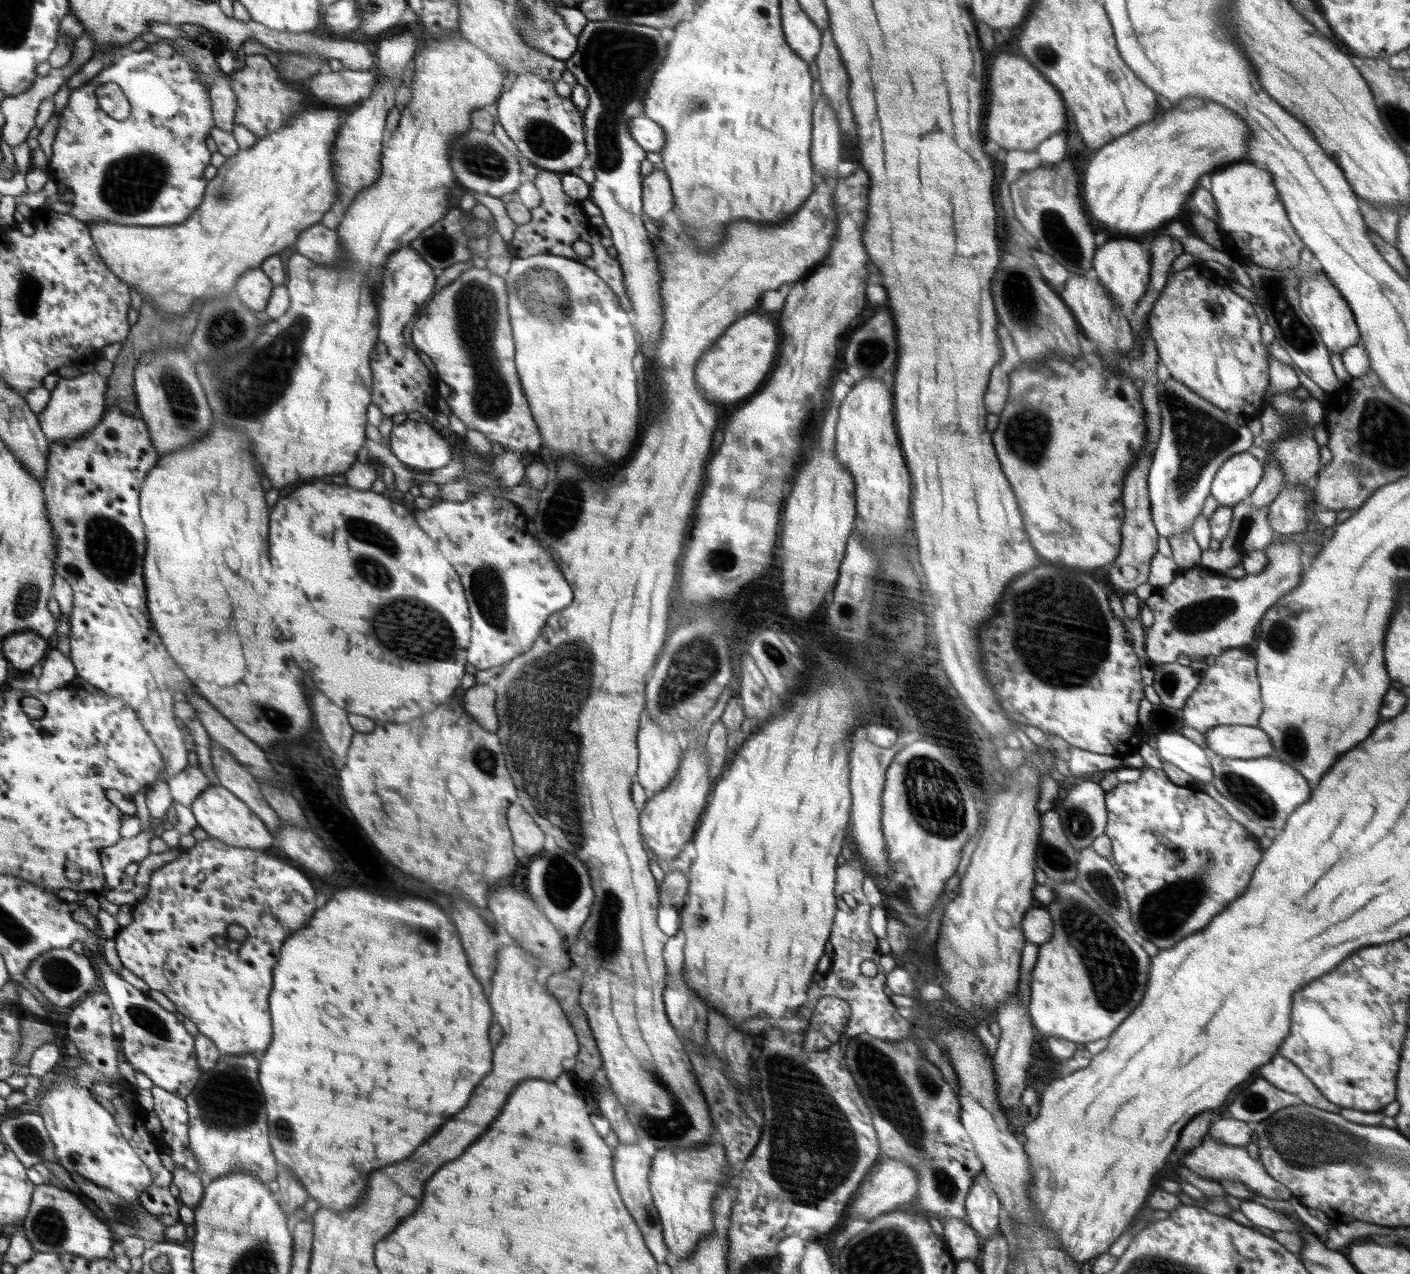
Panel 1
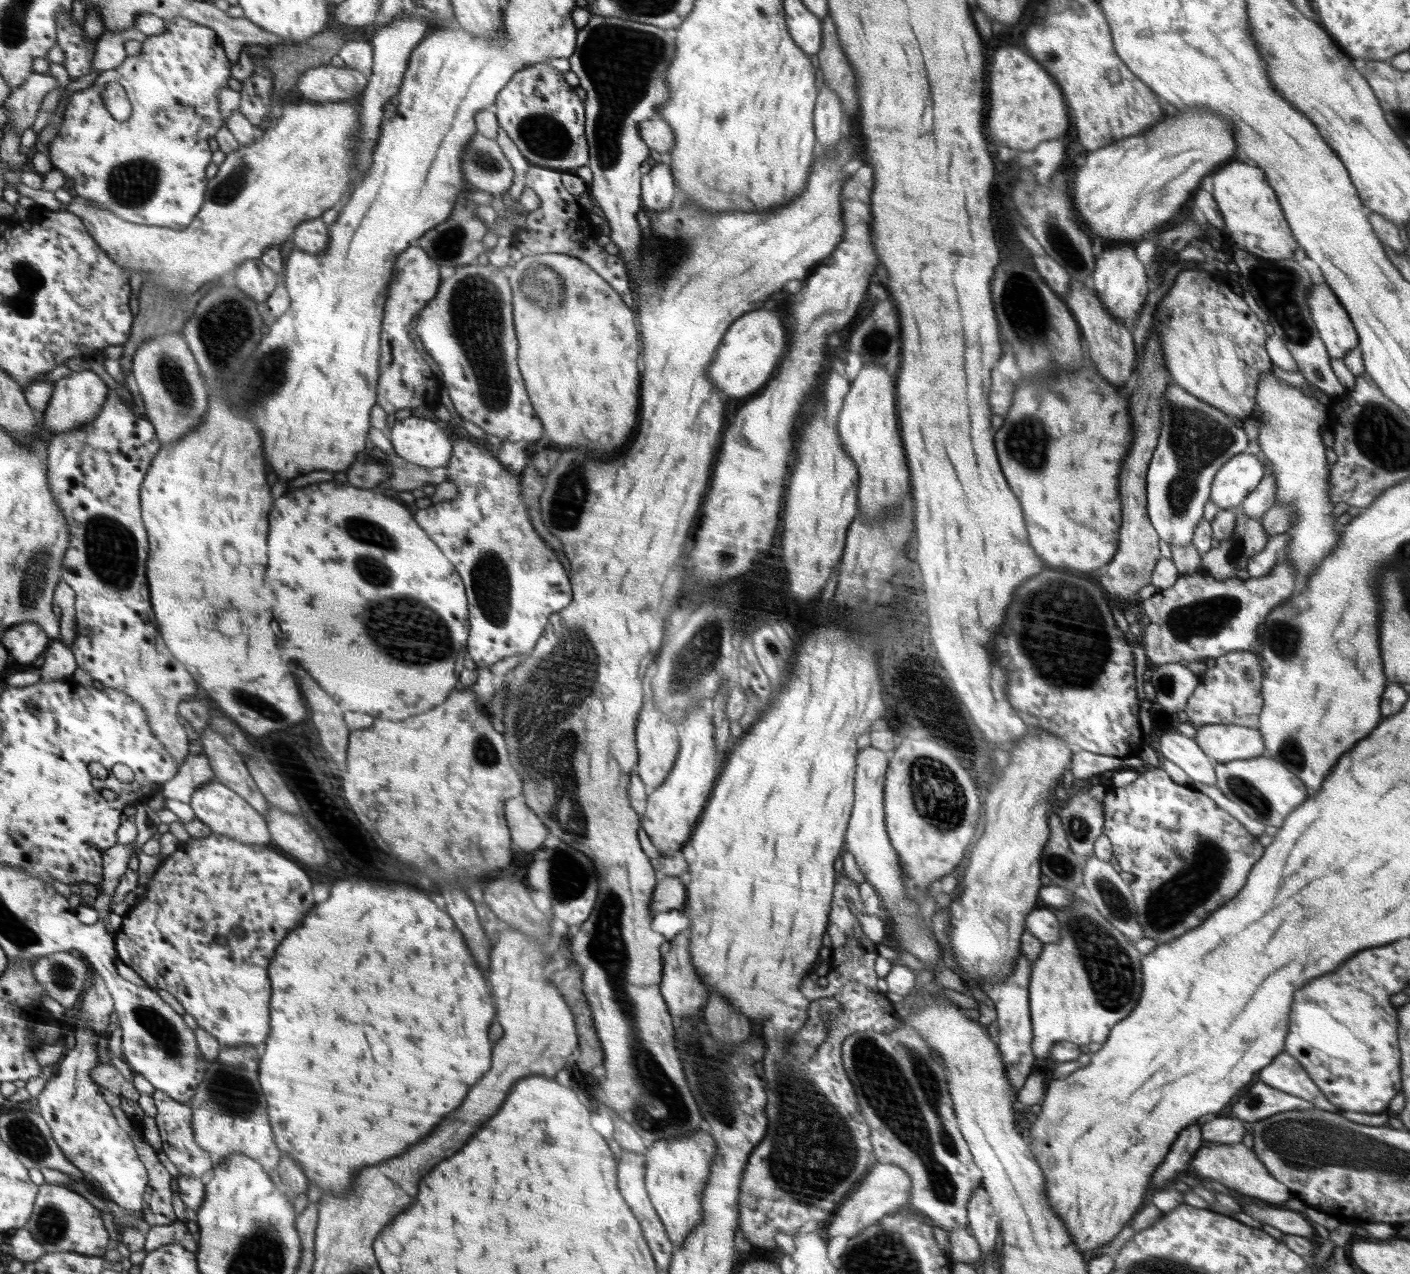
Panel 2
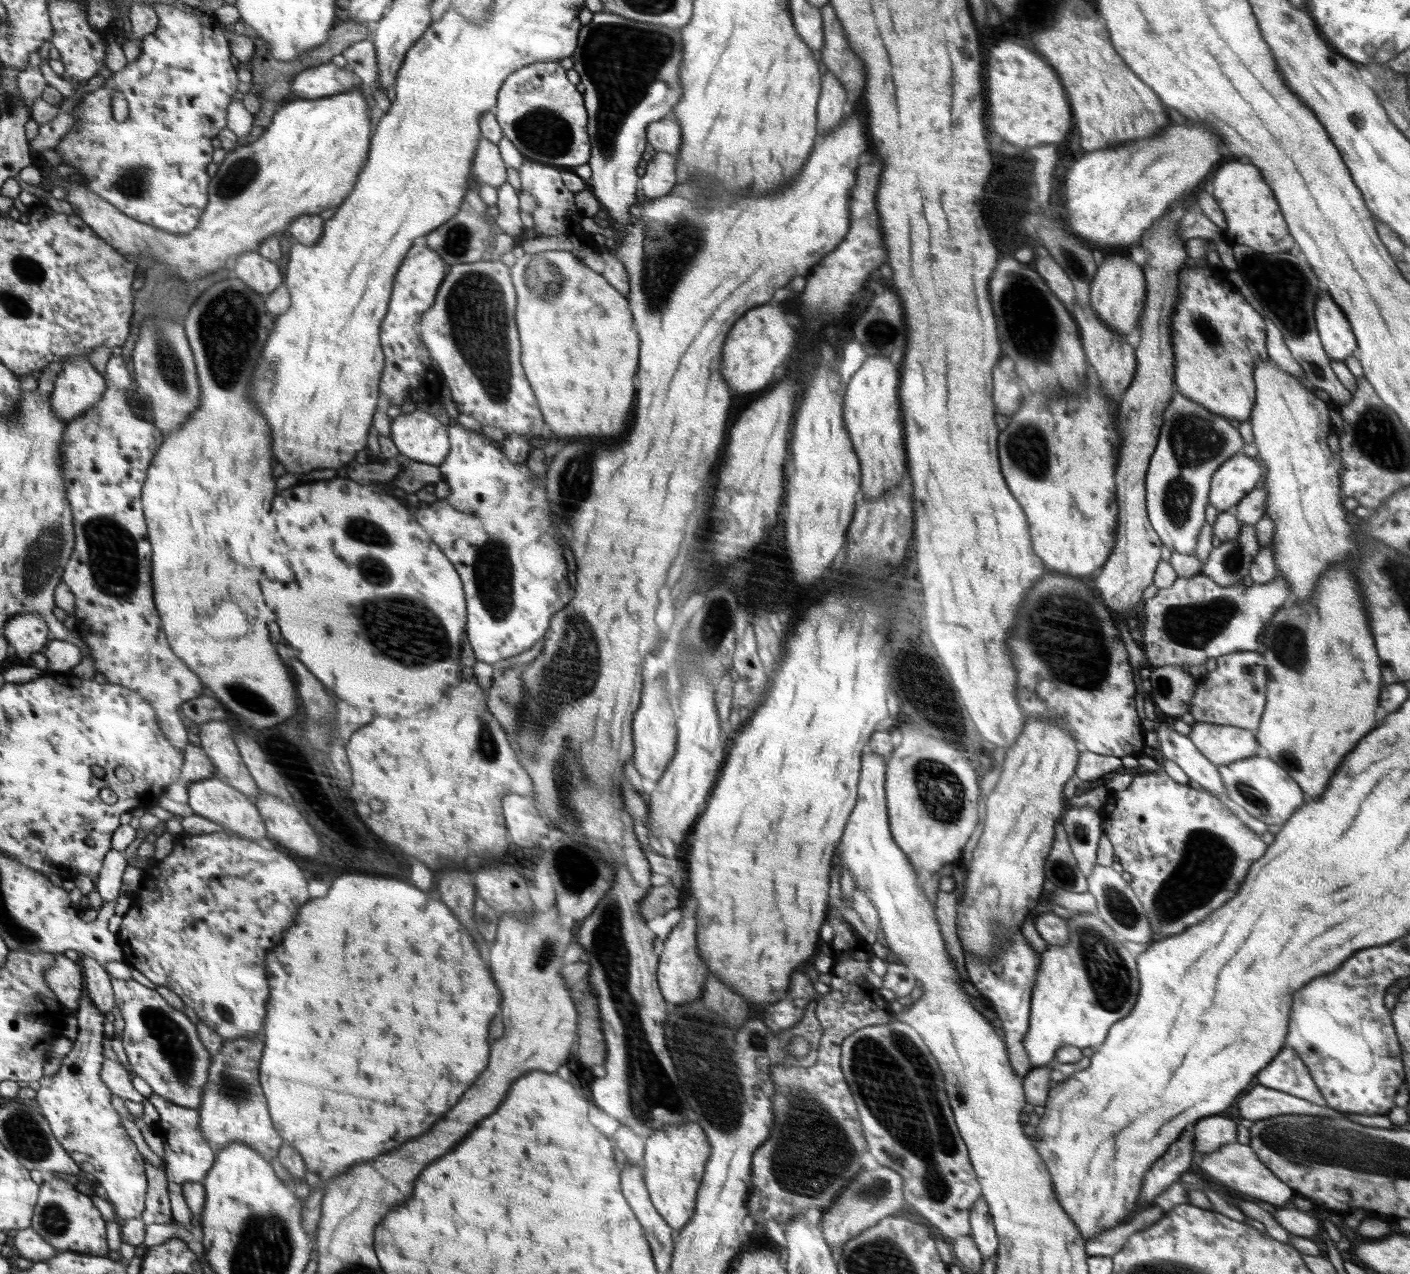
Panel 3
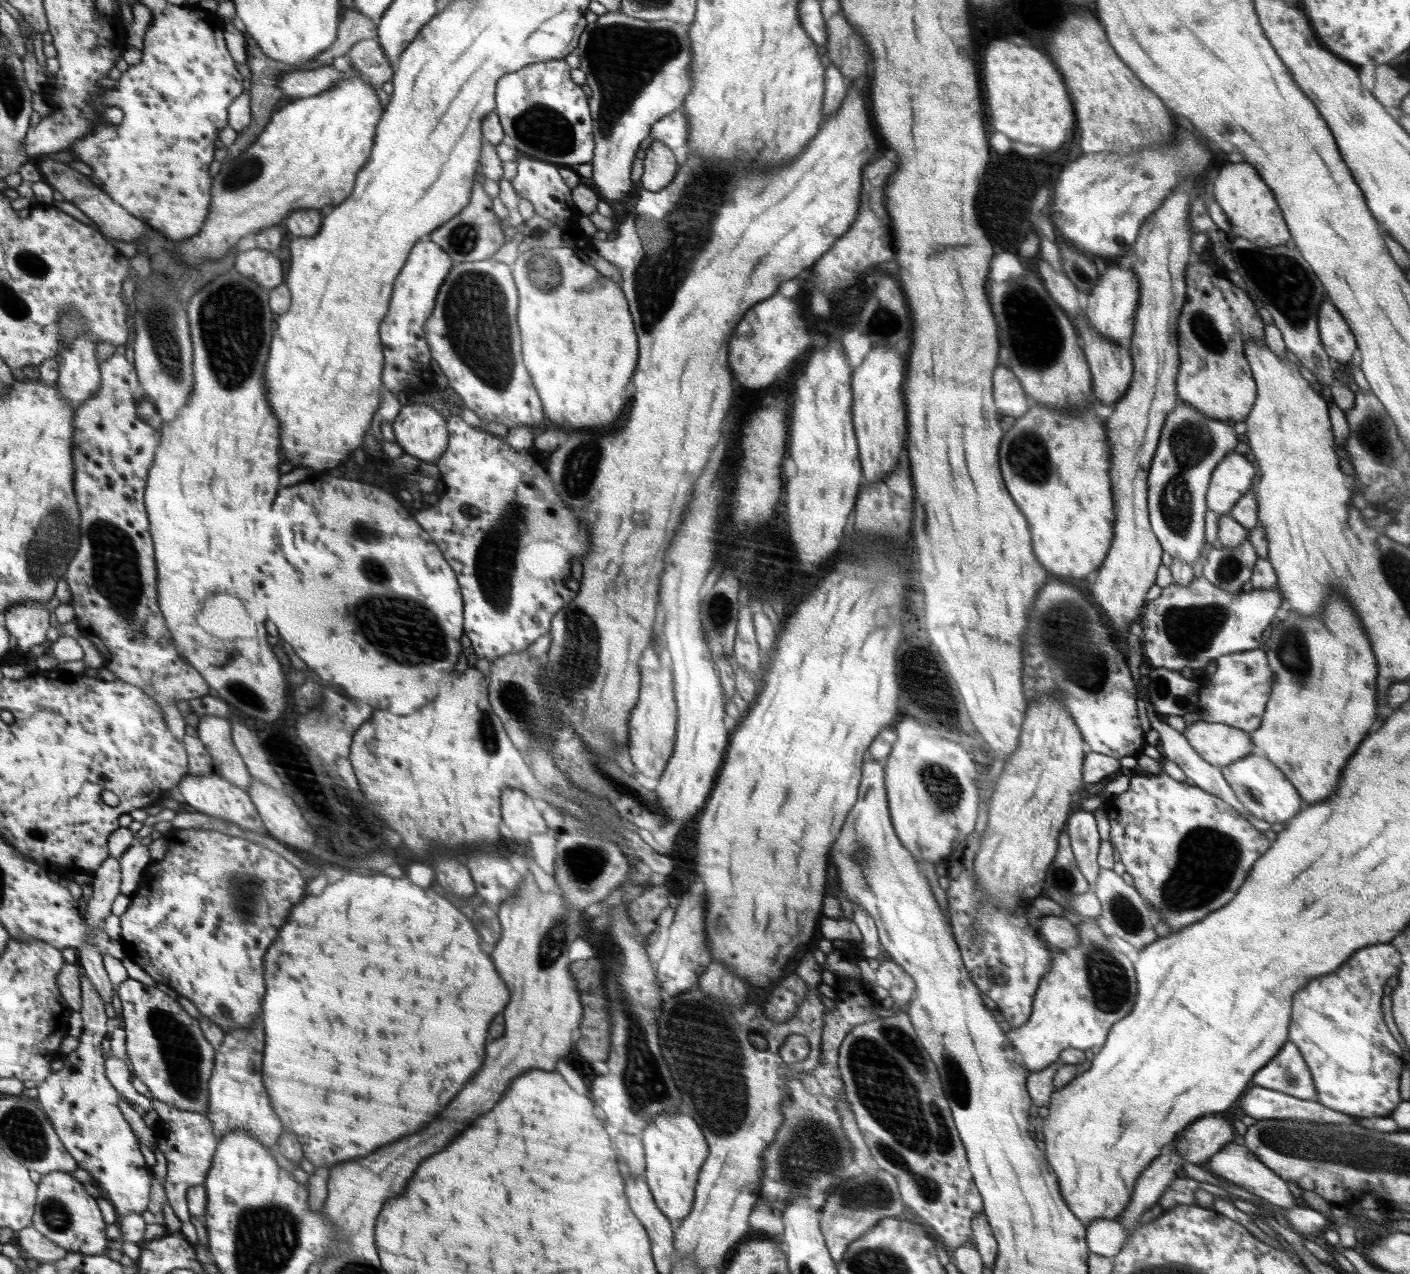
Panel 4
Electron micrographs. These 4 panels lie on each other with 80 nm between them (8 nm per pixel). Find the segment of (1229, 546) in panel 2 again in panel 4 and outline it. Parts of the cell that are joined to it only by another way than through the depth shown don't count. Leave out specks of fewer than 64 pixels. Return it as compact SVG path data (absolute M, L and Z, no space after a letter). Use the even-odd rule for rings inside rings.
M1249 538L1235 547L1212 548L1207 552L1202 572L1203 577L1227 593L1238 593L1242 590L1242 585L1251 580L1252 569L1256 564L1257 557Z

